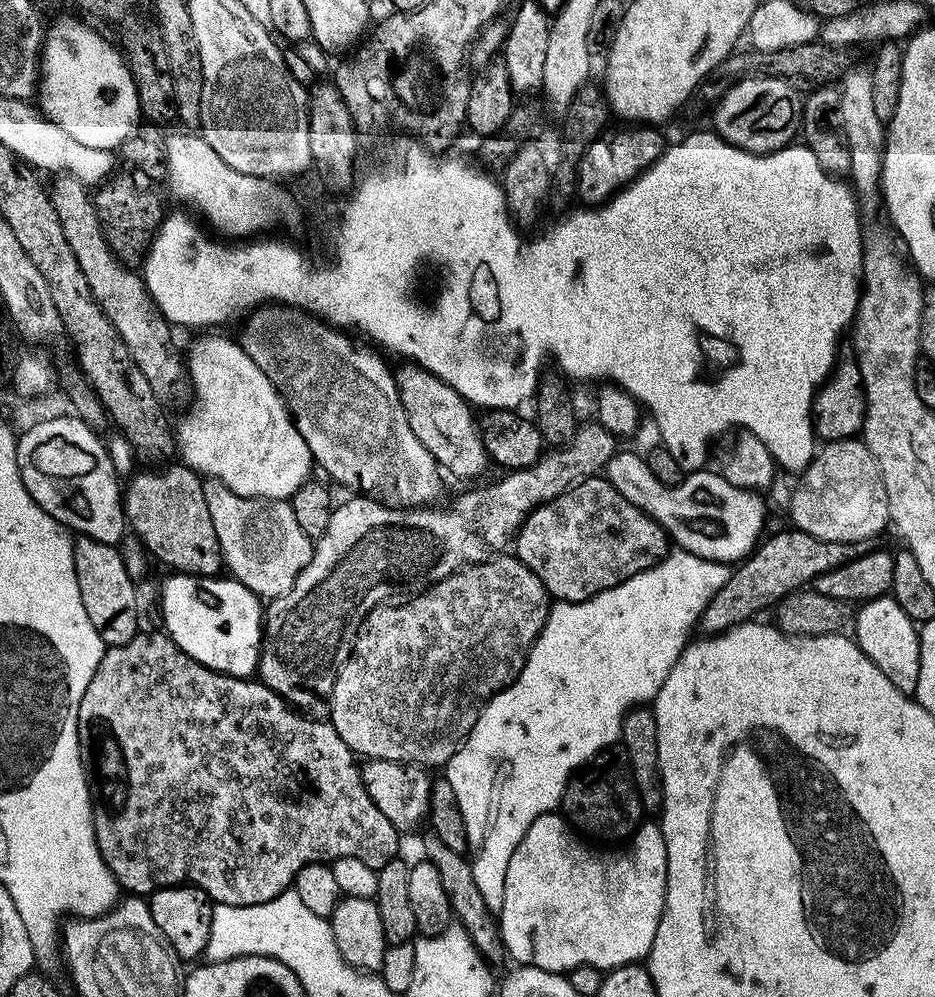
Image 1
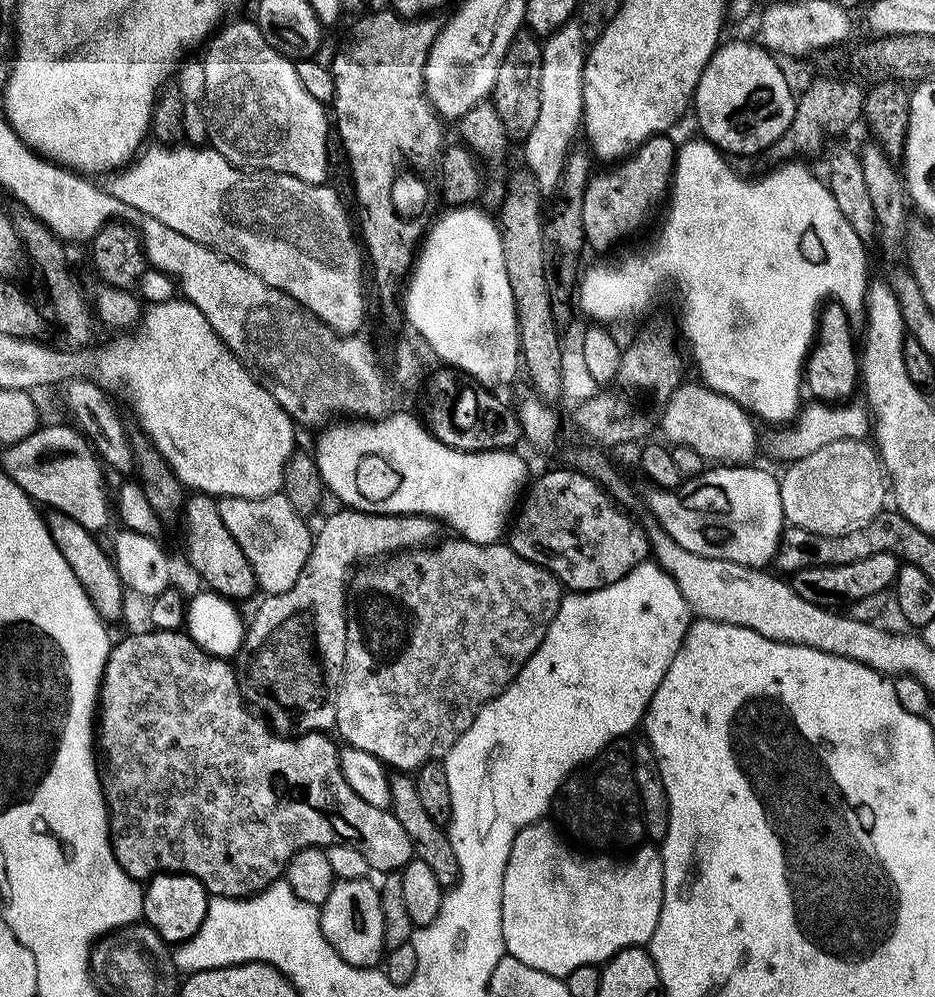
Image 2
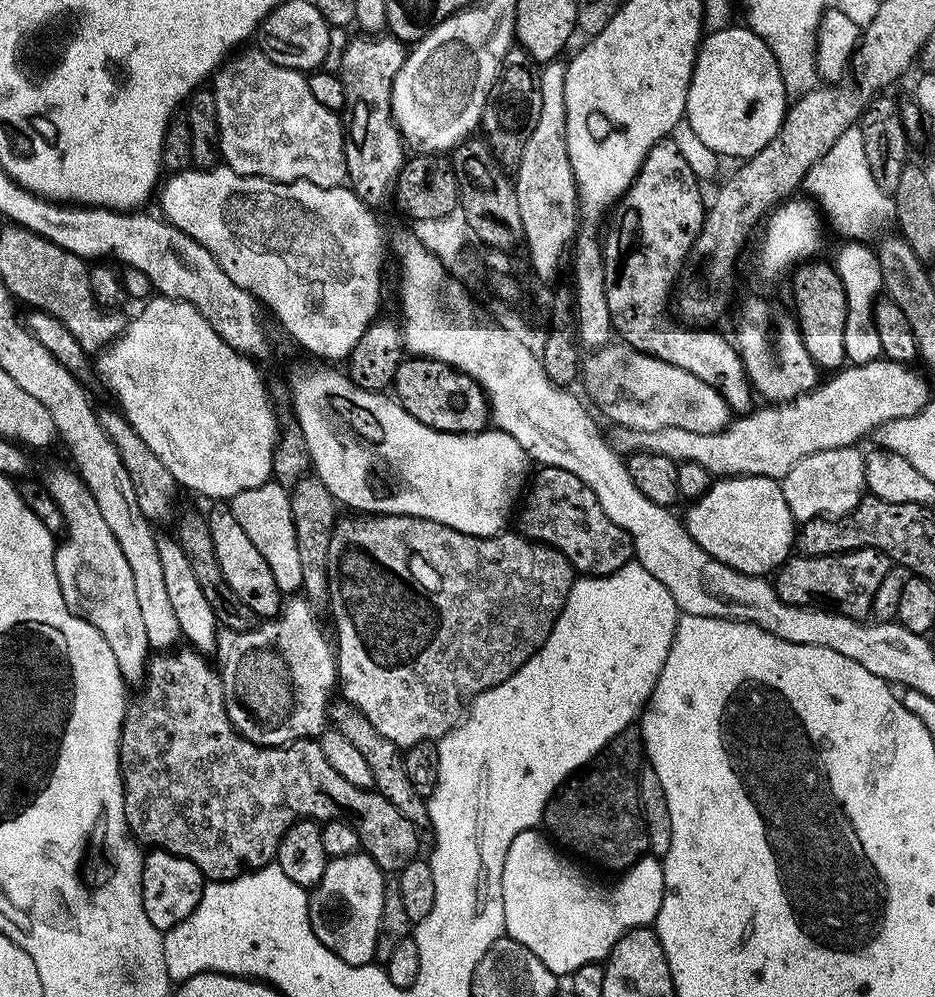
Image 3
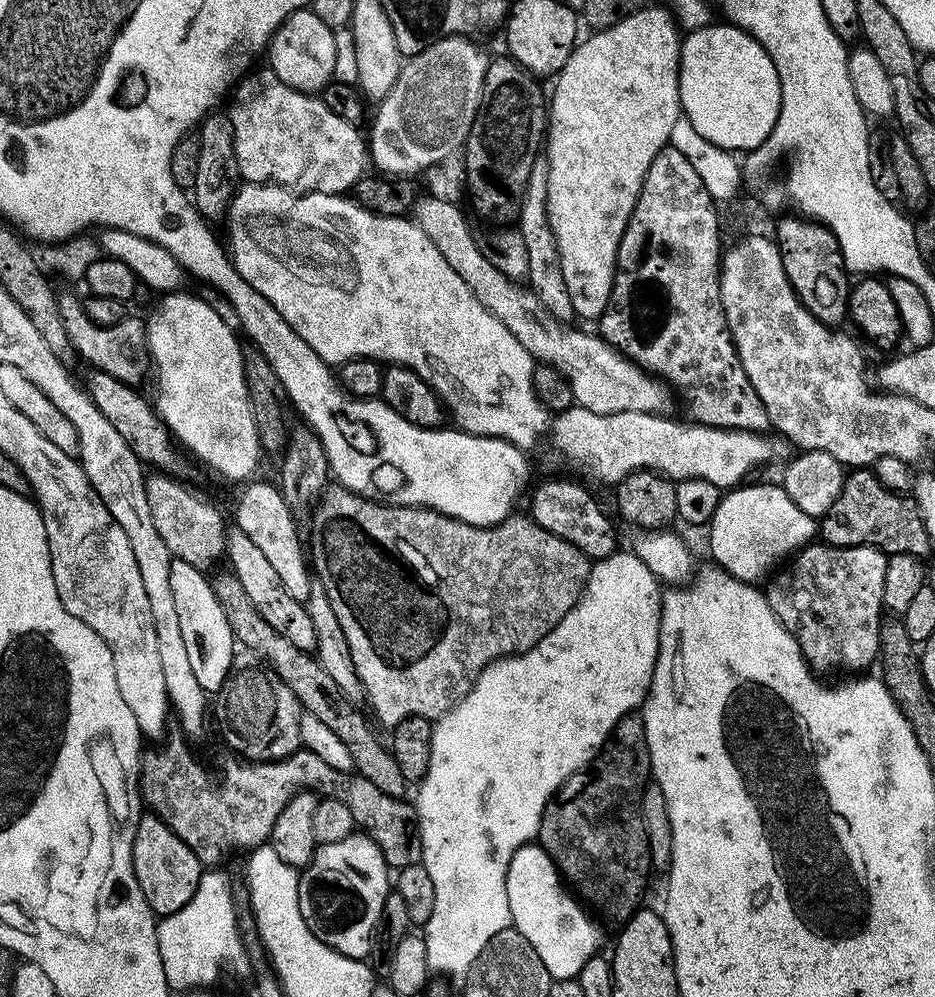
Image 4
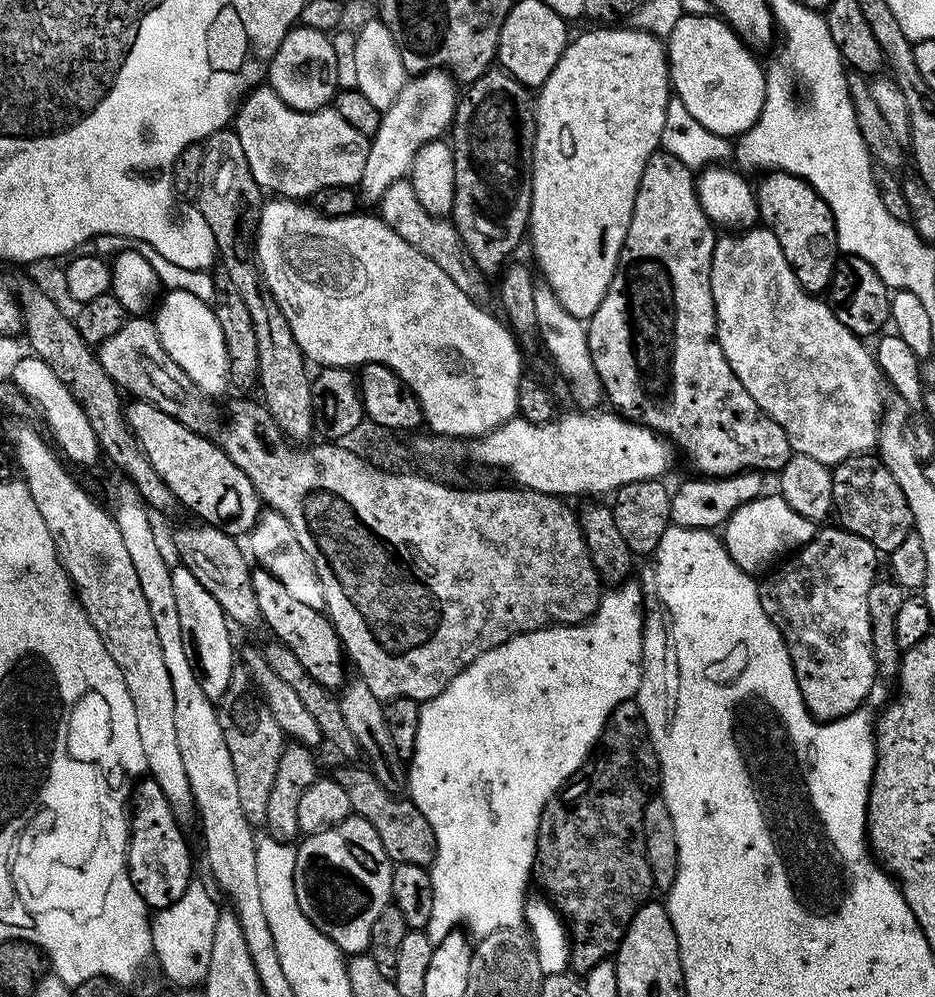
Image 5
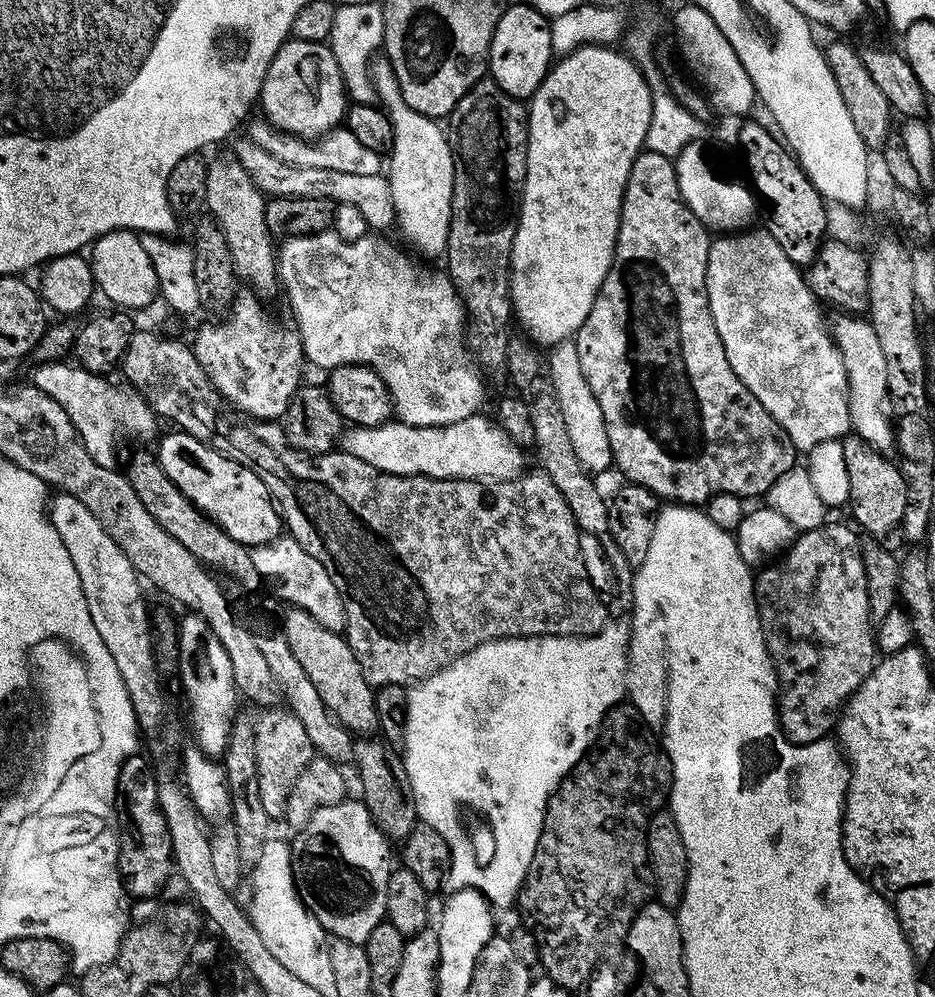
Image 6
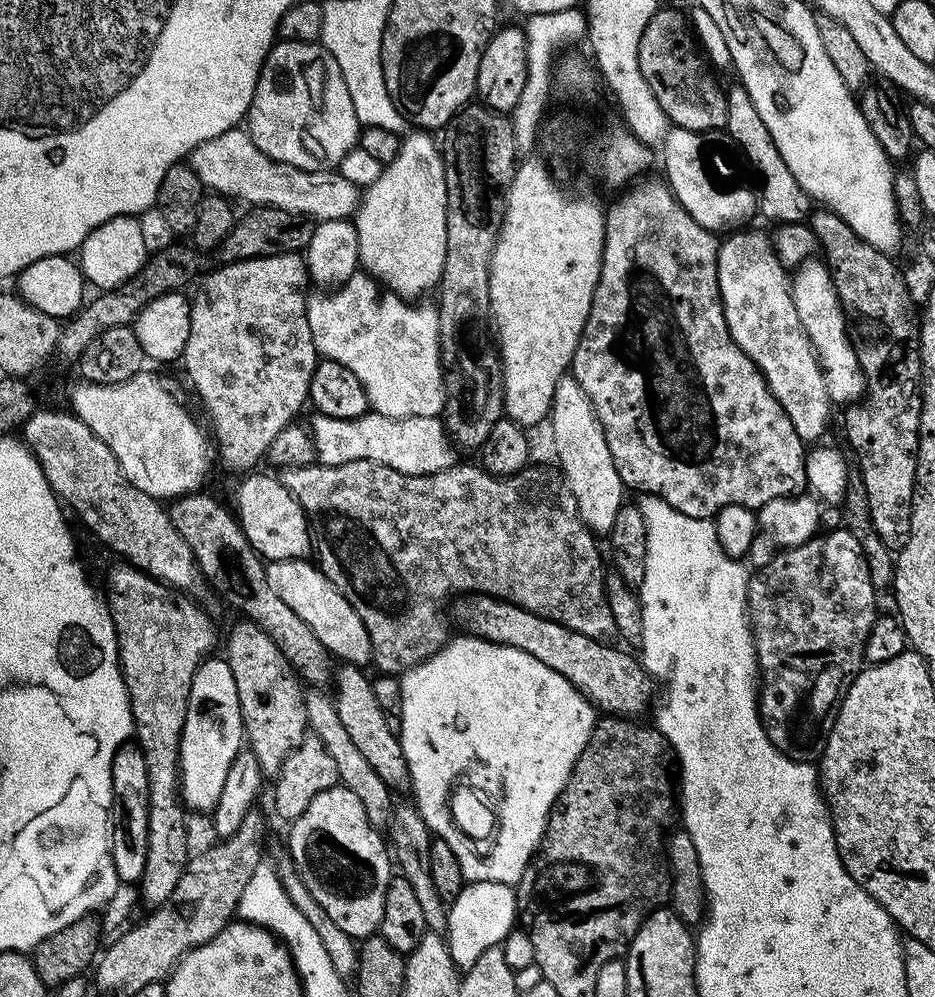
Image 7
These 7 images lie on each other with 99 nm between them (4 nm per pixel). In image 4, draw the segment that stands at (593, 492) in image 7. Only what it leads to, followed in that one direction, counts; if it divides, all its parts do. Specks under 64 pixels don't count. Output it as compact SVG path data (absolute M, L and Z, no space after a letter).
M537 162L530 174L530 182L526 186L526 194L518 217L518 227L522 238L526 238L526 251L530 257L530 274L527 283L542 302L542 306L550 310L554 319L561 322L572 322L577 319L577 314L574 310L574 302L570 302L570 290L566 290L566 278L562 276L562 262L558 254L558 246L548 221L547 185L548 165L544 162Z

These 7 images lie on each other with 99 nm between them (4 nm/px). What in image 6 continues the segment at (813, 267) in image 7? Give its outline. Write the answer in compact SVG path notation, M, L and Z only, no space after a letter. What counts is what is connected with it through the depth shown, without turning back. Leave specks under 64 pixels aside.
M840 314L837 317L836 321L831 321L830 331L832 339L840 348L848 375L851 427L855 435L875 448L891 449L894 444L893 400L887 389L886 357L882 354L878 335L867 319L857 318L852 314Z

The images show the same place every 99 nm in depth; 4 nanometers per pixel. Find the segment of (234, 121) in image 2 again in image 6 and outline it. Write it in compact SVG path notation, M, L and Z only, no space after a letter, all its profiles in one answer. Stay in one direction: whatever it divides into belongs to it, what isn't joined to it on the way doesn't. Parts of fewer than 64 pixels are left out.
M263 118L254 120L247 125L247 128L249 127L246 132L247 139L290 166L317 168L318 170L342 170L345 174L381 175L381 153L370 150L367 146L362 146L362 142L358 142L358 138L354 138L354 134L350 134L350 130L346 126L332 129L331 133L319 142L301 142L299 139L277 134L270 127L268 121Z

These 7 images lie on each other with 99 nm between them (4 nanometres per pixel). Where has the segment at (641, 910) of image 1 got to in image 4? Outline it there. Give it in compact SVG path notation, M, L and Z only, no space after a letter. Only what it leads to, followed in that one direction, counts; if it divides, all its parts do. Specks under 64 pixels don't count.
M539 843L523 844L510 858L506 874L506 898L510 902L511 927L518 929L522 938L526 938L526 942L530 942L534 950L538 950L538 958L542 958L542 966L546 966L553 981L573 979L582 970L582 966L586 966L589 958L601 951L599 926L580 909L581 901L566 887L556 869L556 863L548 857Z

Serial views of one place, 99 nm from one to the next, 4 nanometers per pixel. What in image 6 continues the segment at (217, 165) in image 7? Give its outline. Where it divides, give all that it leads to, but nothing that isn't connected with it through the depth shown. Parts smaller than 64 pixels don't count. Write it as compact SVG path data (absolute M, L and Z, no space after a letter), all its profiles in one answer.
M242 138L234 148L234 156L240 162L240 165L250 174L252 181L258 186L260 192L267 197L282 196L282 197L298 197L305 196L306 198L326 198L332 199L337 205L353 204L362 212L362 217L365 218L369 229L384 230L380 228L393 227L396 220L396 212L394 202L391 200L391 186L388 183L387 175L381 174L345 174L342 170L318 170L317 168L299 168L298 166L290 166L286 162L272 156L264 149L258 147L254 142L247 138Z

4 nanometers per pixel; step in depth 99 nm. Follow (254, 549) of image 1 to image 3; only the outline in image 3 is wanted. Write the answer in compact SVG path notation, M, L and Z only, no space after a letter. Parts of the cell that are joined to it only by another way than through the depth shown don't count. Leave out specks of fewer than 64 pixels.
M275 482L254 486L254 490L242 490L230 500L234 518L238 518L238 526L246 530L250 542L254 542L262 558L266 558L274 573L274 582L278 582L284 594L296 594L302 589L302 565L298 559L298 537L294 534L291 501L289 489Z

